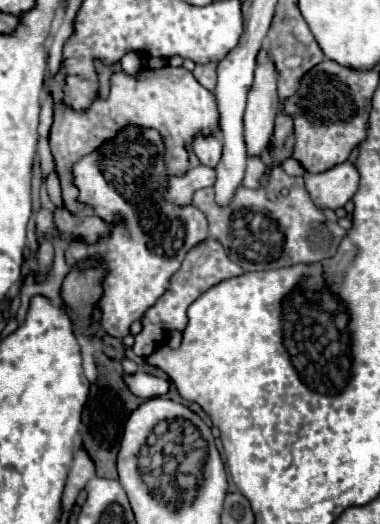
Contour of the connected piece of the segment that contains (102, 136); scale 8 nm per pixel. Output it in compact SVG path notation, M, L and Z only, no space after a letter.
M162 67L162 69L144 69L138 77L130 77L124 71L118 71L112 75L110 95L108 99L96 99L88 111L74 113L66 105L62 105L62 81L64 77L58 73L54 79L44 81L44 87L54 97L54 123L50 131L50 149L56 161L58 177L62 183L62 199L64 207L78 215L84 209L90 209L88 205L78 201L78 189L72 181L72 165L80 161L80 157L100 149L106 141L112 141L124 125L140 125L146 129L156 129L164 139L172 141L172 149L164 155L164 165L168 173L172 175L184 175L188 171L188 145L198 135L216 135L220 131L218 127L218 105L212 91L204 89L196 77L186 71L184 67Z

